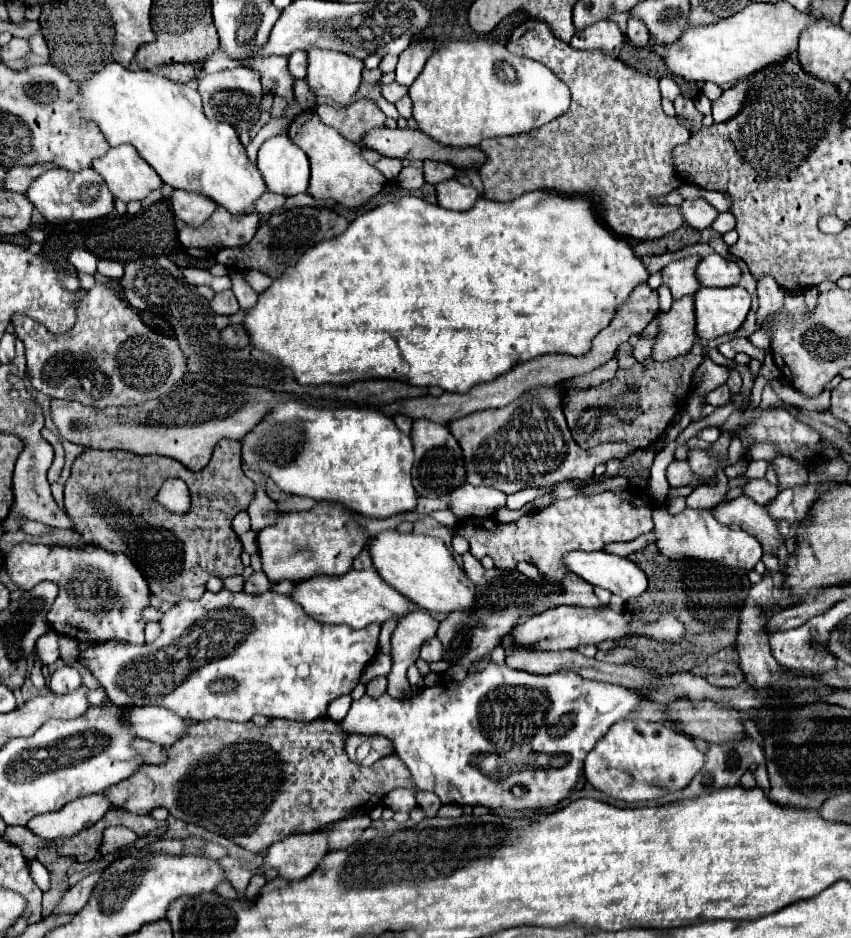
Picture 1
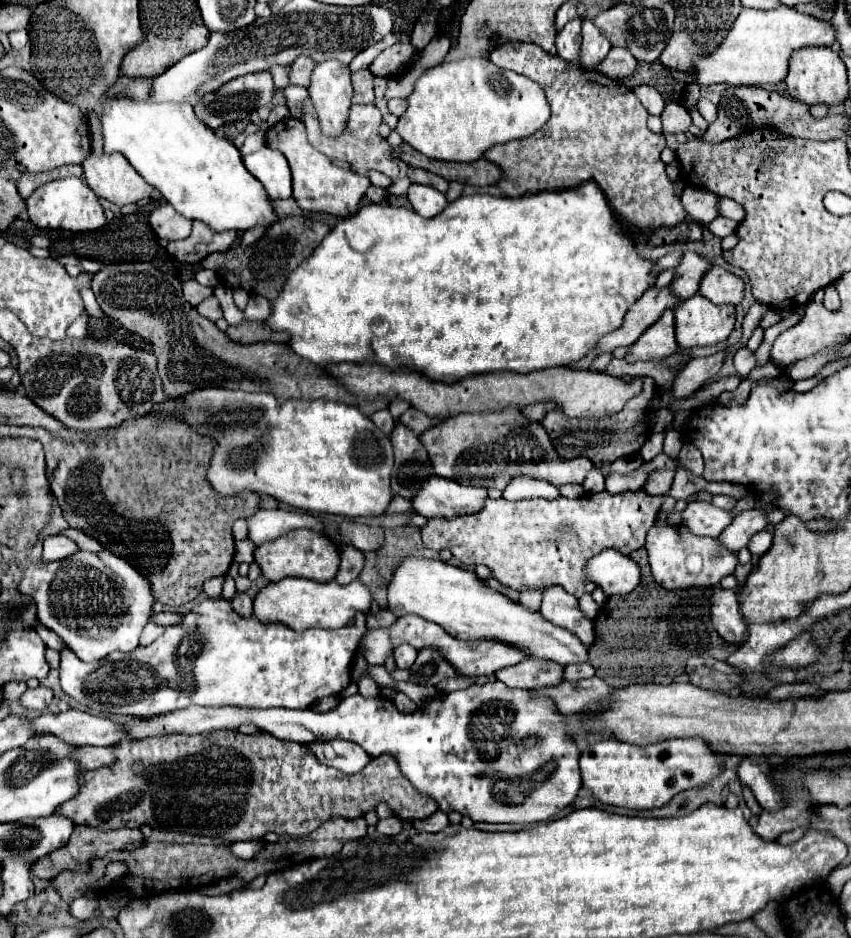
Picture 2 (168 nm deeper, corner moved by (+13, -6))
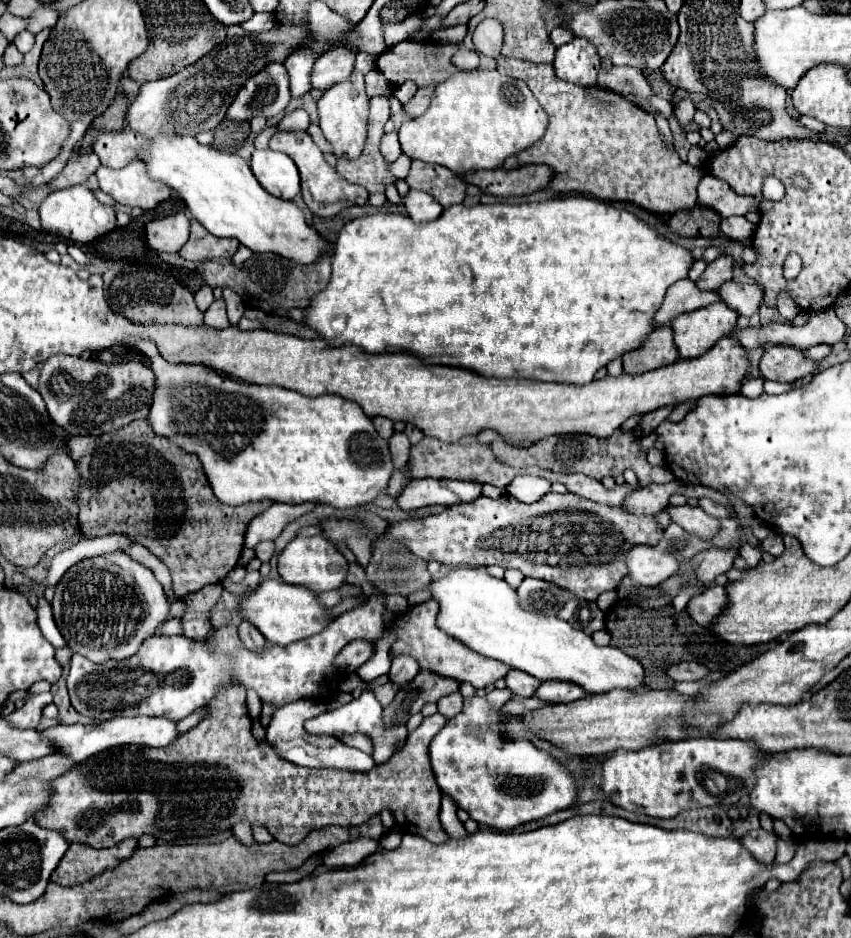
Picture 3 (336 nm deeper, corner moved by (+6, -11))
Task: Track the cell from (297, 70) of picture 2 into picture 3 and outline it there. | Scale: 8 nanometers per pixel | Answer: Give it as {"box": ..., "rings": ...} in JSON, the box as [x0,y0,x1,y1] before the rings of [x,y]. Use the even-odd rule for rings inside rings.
{"box":[312,46,358,90],"rings":[[[338,46],[332,48],[330,52],[322,54],[312,70],[312,88],[320,88],[326,90],[330,86],[334,86],[336,82],[344,82],[346,78],[350,78],[352,70],[354,70],[354,60],[356,60],[358,50],[354,48],[346,48],[346,46]]]}

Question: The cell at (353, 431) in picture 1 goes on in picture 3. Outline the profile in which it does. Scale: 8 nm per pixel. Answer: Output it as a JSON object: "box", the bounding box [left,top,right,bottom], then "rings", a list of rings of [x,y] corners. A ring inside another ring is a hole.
{"box":[138,340,392,508],"rings":[[[148,340],[138,342],[138,350],[152,360],[152,372],[156,376],[154,398],[148,414],[150,428],[182,450],[196,454],[202,460],[204,474],[214,490],[216,498],[230,506],[256,502],[270,498],[284,504],[318,502],[334,508],[350,508],[366,504],[376,498],[380,490],[386,490],[392,472],[392,458],[388,442],[378,436],[372,420],[362,408],[338,394],[324,394],[306,398],[294,390],[278,386],[256,386],[230,380],[204,366],[168,364],[158,356],[156,346]]]}

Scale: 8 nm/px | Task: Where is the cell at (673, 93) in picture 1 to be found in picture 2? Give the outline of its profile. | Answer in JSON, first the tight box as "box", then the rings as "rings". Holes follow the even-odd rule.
{"box":[635,85,665,115],"rings":[[[641,85],[635,89],[635,95],[637,99],[645,105],[645,109],[651,113],[651,115],[661,115],[663,107],[665,107],[665,101],[663,97],[659,95],[659,91],[651,85]]]}

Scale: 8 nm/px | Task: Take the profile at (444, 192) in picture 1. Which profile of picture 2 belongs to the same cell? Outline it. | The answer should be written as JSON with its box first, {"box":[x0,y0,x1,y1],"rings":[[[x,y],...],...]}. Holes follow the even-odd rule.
{"box":[407,185,449,217],"rings":[[[411,185],[409,193],[407,193],[413,209],[423,215],[423,217],[435,217],[439,215],[449,201],[445,199],[445,193],[439,193],[437,189],[429,187],[429,185]]]}

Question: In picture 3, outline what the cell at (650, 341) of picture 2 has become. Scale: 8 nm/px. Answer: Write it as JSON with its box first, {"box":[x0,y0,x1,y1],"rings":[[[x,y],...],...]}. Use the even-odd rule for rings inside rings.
{"box":[622,326,678,374],"rings":[[[658,326],[638,350],[626,352],[622,356],[622,366],[626,374],[644,374],[662,368],[678,360],[678,350],[674,346],[674,332],[670,326]]]}

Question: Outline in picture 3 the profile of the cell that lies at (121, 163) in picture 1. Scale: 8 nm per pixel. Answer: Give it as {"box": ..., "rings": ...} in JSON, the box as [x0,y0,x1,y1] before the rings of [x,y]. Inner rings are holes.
{"box":[98,160,170,210],"rings":[[[140,160],[130,162],[126,168],[110,170],[100,166],[98,172],[100,190],[110,194],[116,202],[130,206],[130,208],[142,208],[152,210],[160,202],[170,198],[170,186],[158,180],[152,180],[146,174],[146,164]]]}

